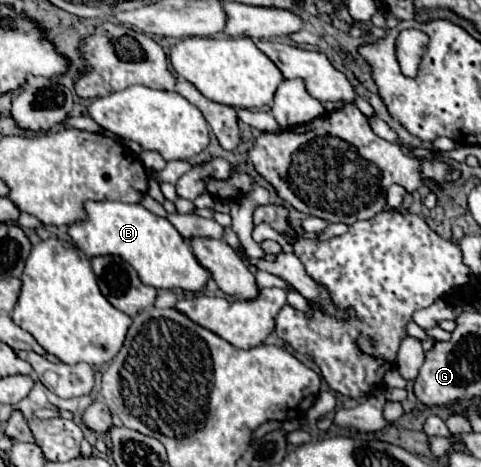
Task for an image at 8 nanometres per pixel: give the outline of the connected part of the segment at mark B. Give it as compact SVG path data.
M87 201L85 211L87 219L83 223L73 223L69 227L69 235L87 257L105 253L119 255L137 269L145 285L153 285L157 289L179 287L183 291L201 291L211 279L211 273L197 261L179 231L165 217L153 215L141 203L129 205L121 201Z

